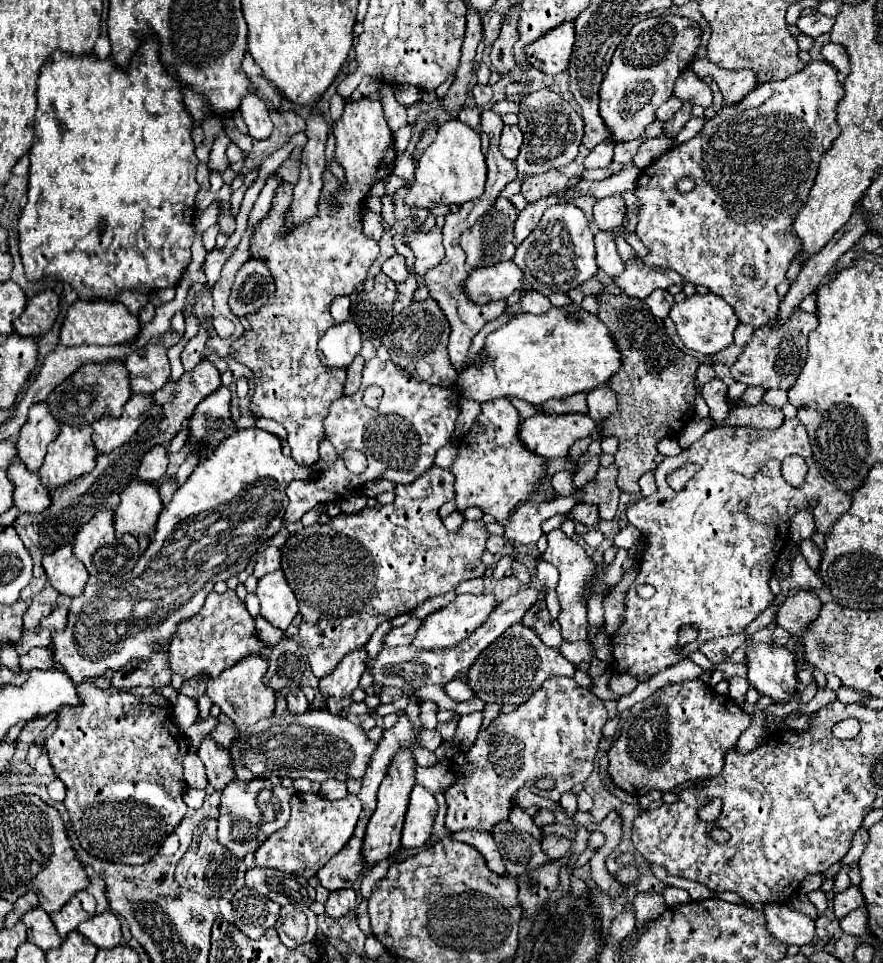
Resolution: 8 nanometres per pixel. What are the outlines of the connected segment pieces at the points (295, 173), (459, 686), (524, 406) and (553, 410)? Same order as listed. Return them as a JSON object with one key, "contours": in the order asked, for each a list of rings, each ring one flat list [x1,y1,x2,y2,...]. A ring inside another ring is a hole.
{"contours":[[[293,156,288,157,278,168,278,174,286,180,295,185,298,182,300,174,300,159]],[[454,678,454,680,450,680,448,684,444,684,444,692,446,692,452,700,456,700,456,702,466,702,466,700,474,698,474,696,472,696,472,690,468,688,468,684,462,682,460,678]],[[512,400,512,404,518,408,518,412,520,412,520,418,522,418,522,420,524,420,524,418,530,418,530,416,540,414,540,406,532,406,532,404,524,402,524,400]],[[576,394,570,398,560,400,549,400,544,403,546,414,586,414,588,406,586,406,586,394]]]}

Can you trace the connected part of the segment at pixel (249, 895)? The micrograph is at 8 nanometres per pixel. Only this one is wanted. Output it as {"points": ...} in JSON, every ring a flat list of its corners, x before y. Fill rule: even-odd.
{"points":[[242,888,232,898,234,908,234,924,248,936,248,938,260,938,262,932,272,928,278,920,280,906,268,900,266,896,260,896,258,892,252,892,252,888]]}

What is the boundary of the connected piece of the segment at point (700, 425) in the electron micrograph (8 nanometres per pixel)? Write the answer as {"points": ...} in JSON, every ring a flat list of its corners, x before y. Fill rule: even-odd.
{"points":[[706,418,706,420,692,420,678,436,678,444,682,450,690,448,690,444,694,440,698,440,704,432,708,432,712,428,712,418]]}

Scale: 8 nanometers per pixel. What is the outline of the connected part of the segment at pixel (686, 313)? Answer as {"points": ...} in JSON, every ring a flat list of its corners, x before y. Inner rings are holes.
{"points":[[694,294,686,298,680,304,674,304,670,310,670,318,674,320,678,328,680,340,686,344,686,348,698,352,698,354,718,354,720,350,728,348,734,342,734,330,738,326,738,316,732,312,732,308,720,300,716,294]]}

